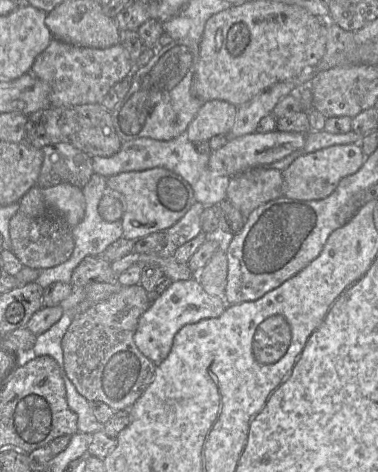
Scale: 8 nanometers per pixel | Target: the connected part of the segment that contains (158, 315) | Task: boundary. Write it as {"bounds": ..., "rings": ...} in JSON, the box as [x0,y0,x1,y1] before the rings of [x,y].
{"bounds":[134,275,227,366],"rings":[[[197,275],[189,280],[173,281],[141,315],[134,334],[135,344],[144,356],[158,366],[169,355],[174,337],[183,326],[219,317],[227,306],[224,297],[212,296],[203,289]]]}

